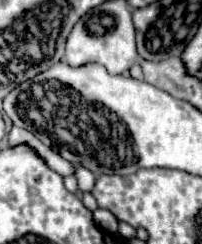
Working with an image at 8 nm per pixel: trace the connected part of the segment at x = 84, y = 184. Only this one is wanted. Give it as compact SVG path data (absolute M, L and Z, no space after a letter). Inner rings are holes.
M77 165L77 181L79 181L79 189L81 191L91 191L93 185L95 185L95 175L91 171L87 171L85 167L79 167Z

